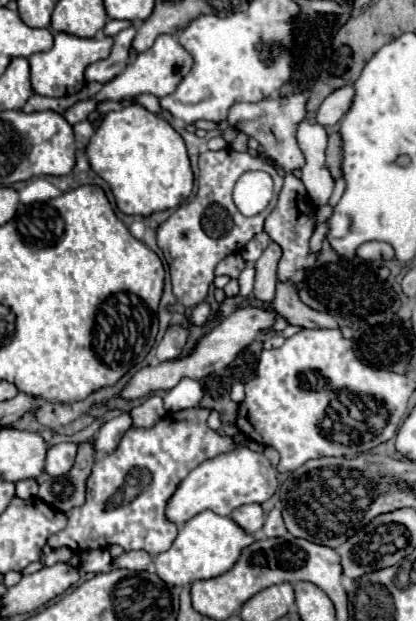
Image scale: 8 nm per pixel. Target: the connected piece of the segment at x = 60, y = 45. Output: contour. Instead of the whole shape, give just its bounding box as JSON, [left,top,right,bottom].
[29,32,113,98]

